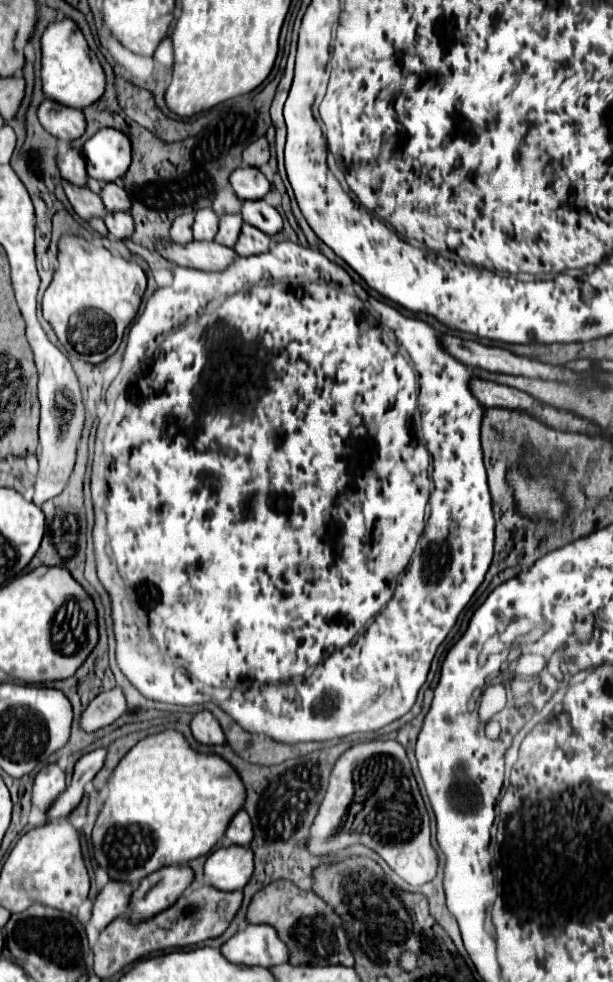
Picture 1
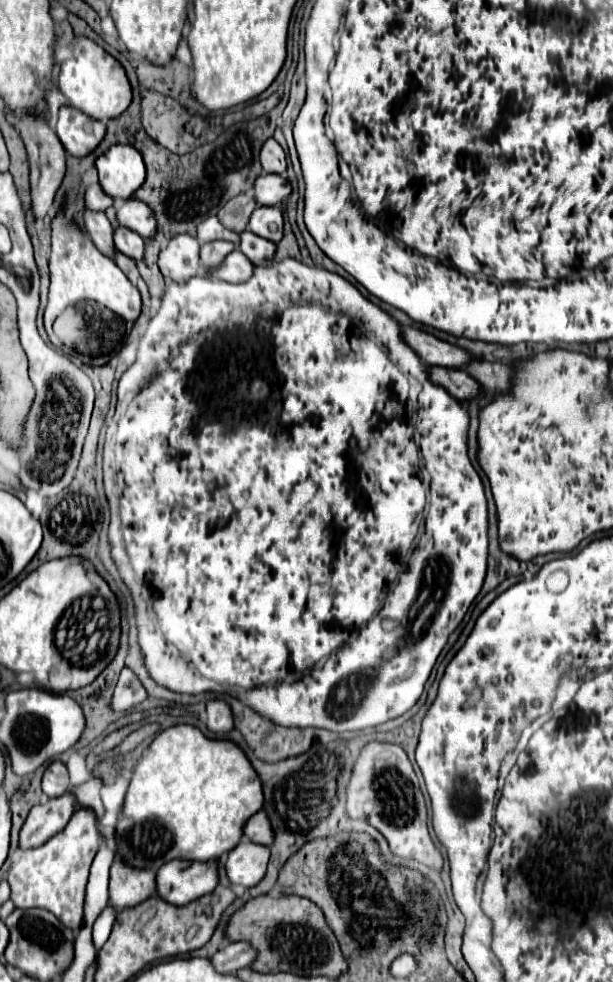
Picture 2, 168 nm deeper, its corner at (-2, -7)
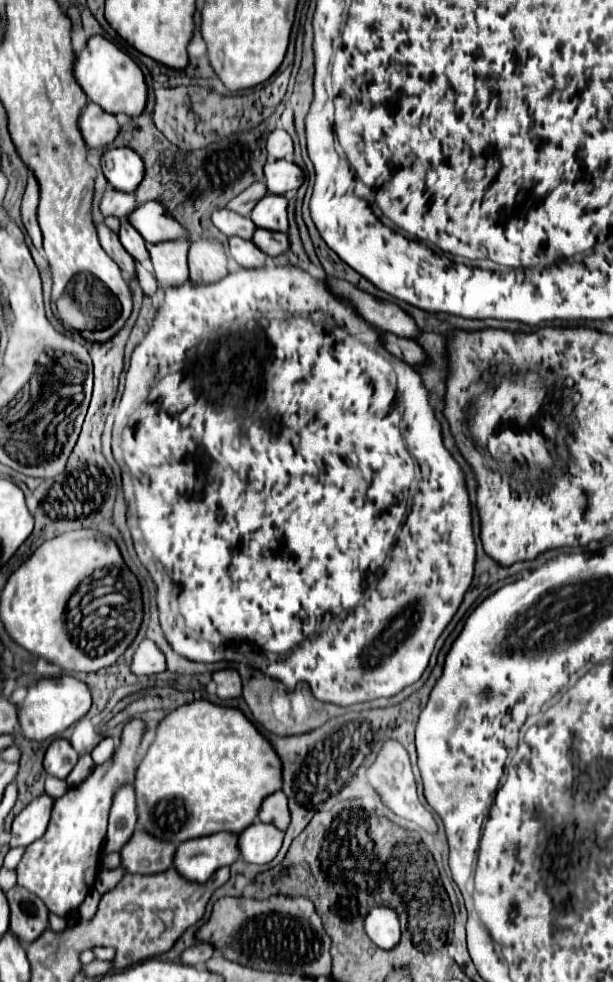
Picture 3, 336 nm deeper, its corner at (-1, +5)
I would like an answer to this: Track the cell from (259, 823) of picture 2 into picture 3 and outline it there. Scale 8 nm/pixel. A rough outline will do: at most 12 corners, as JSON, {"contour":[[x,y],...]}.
{"contour":[[283,791],[265,797],[259,821],[285,831],[289,825]]}

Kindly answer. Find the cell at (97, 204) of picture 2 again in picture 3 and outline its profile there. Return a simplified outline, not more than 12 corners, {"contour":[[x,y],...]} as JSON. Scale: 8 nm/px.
{"contour":[[107,189],[99,209],[105,217],[127,219],[135,195]]}

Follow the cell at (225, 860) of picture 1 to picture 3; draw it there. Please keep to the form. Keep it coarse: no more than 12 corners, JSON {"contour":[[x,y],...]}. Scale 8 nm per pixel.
{"contour":[[255,821],[239,833],[245,863],[275,859],[283,831]]}

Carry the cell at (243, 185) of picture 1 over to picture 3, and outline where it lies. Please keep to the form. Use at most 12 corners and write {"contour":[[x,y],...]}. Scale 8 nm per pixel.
{"contour":[[269,161],[269,193],[297,191],[303,171],[291,161]]}

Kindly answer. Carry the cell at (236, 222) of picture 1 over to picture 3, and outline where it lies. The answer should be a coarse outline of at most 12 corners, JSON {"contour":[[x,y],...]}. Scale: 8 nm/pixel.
{"contour":[[203,237],[191,243],[189,275],[211,283],[227,269],[225,245]]}

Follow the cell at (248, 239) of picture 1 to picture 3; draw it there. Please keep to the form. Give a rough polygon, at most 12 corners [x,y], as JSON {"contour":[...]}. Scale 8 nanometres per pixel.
{"contour":[[257,229],[251,239],[265,255],[281,255],[289,247],[285,233]]}

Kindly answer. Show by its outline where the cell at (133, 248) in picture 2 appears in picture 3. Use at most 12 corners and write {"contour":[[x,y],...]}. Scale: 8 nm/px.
{"contour":[[121,221],[119,239],[135,261],[149,259],[145,241],[129,221]]}

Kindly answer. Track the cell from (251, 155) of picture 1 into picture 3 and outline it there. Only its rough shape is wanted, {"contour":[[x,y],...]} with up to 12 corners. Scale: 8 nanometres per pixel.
{"contour":[[283,129],[267,137],[269,159],[293,155],[293,141]]}

